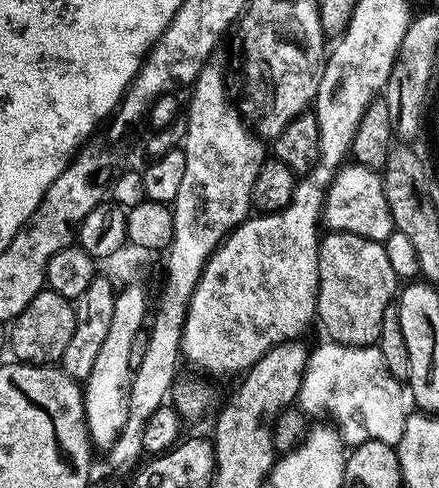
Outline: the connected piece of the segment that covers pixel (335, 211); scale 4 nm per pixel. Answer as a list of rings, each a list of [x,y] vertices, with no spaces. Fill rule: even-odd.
[[[355,163],[345,164],[328,186],[328,193],[324,196],[322,221],[329,230],[385,242],[391,236],[394,226],[384,194],[383,176],[375,169],[367,169]]]

